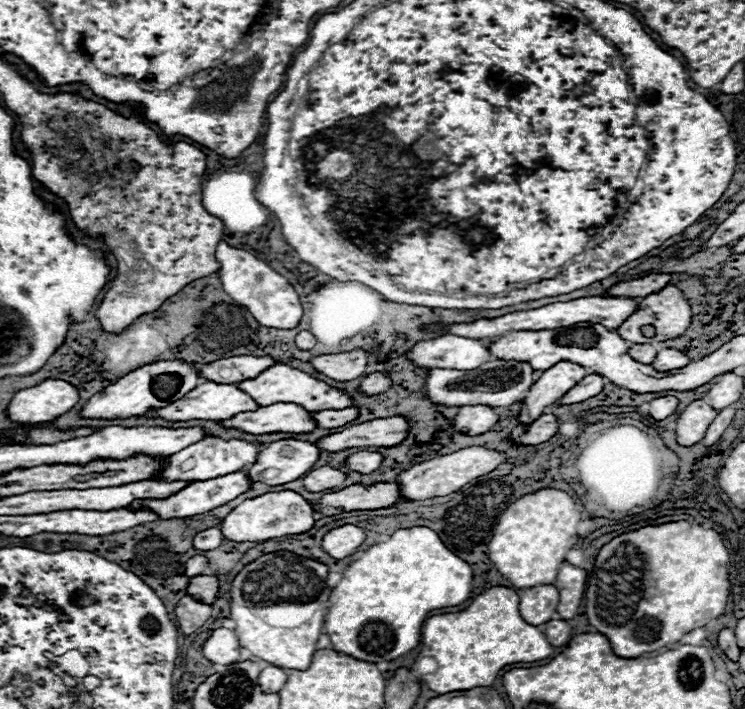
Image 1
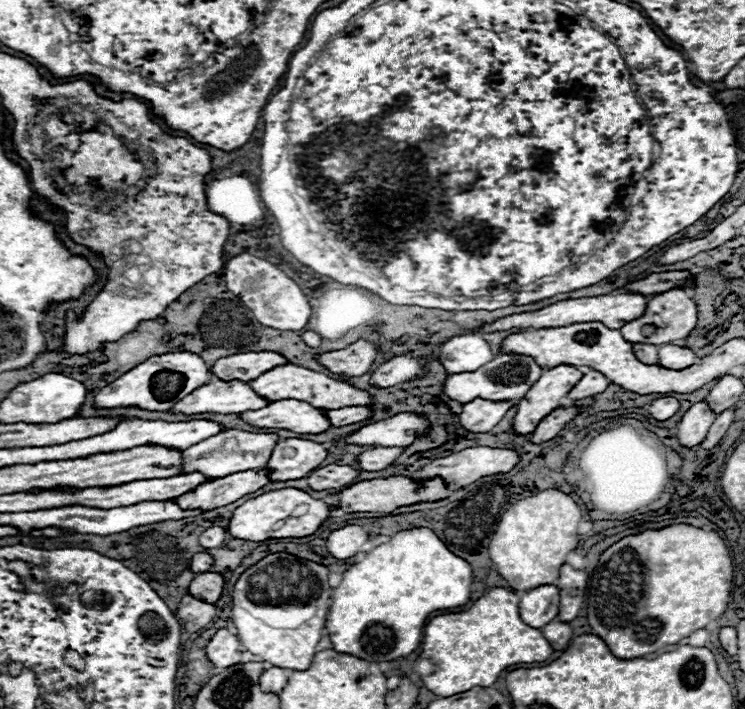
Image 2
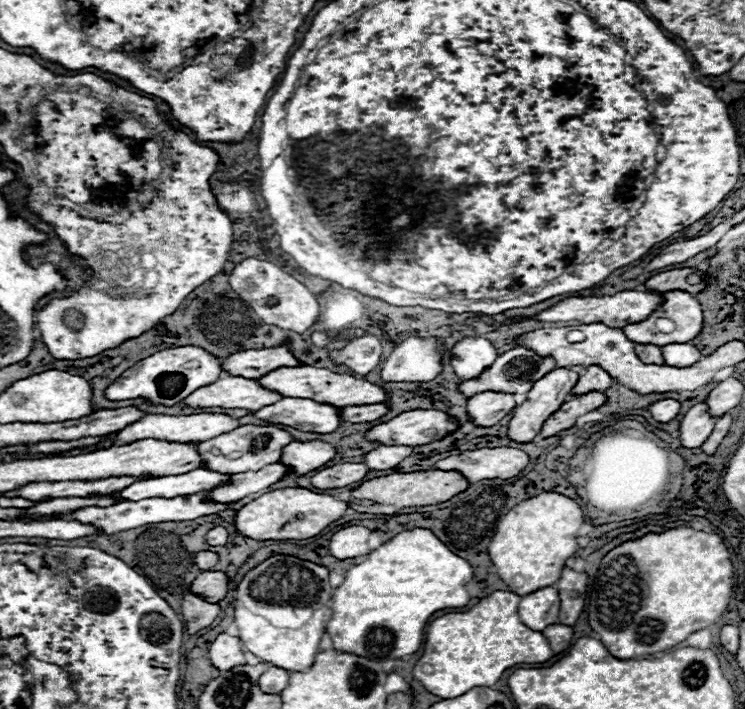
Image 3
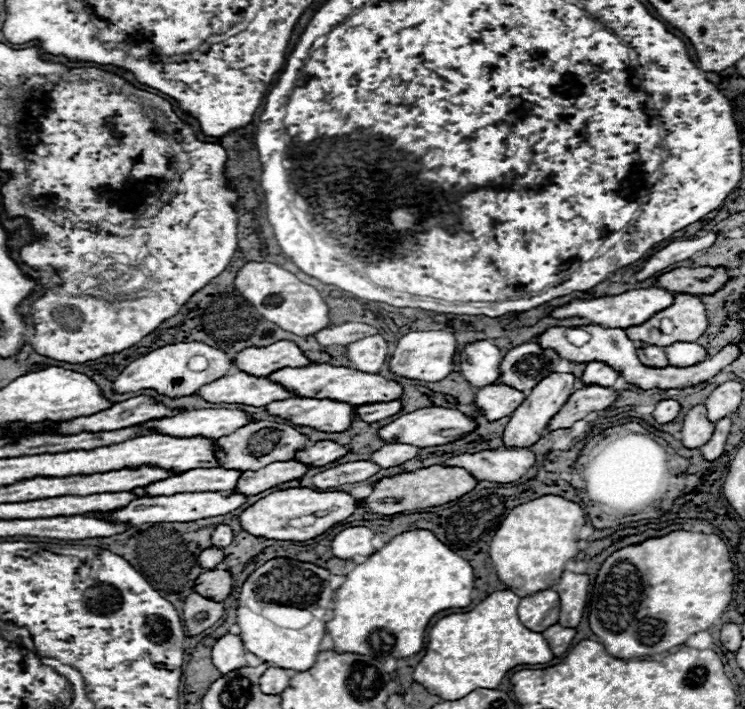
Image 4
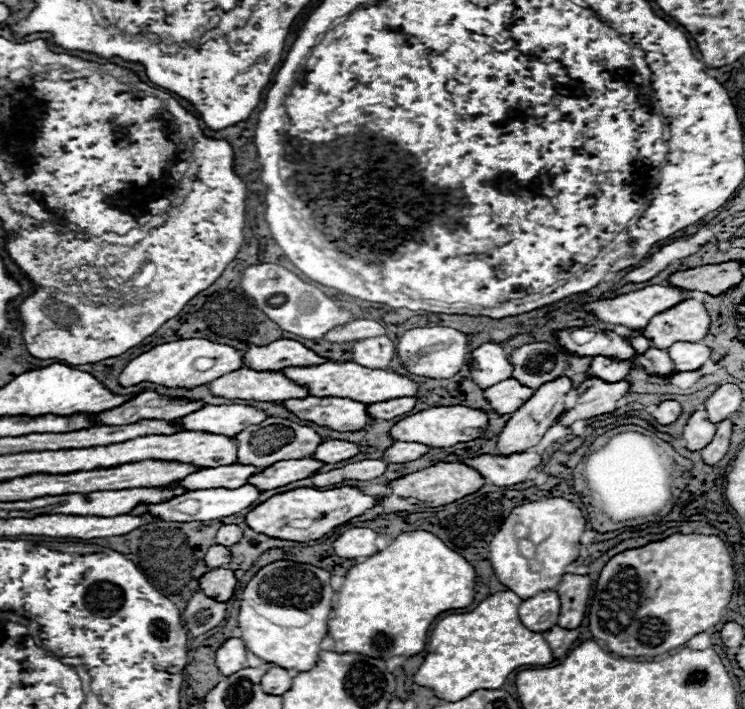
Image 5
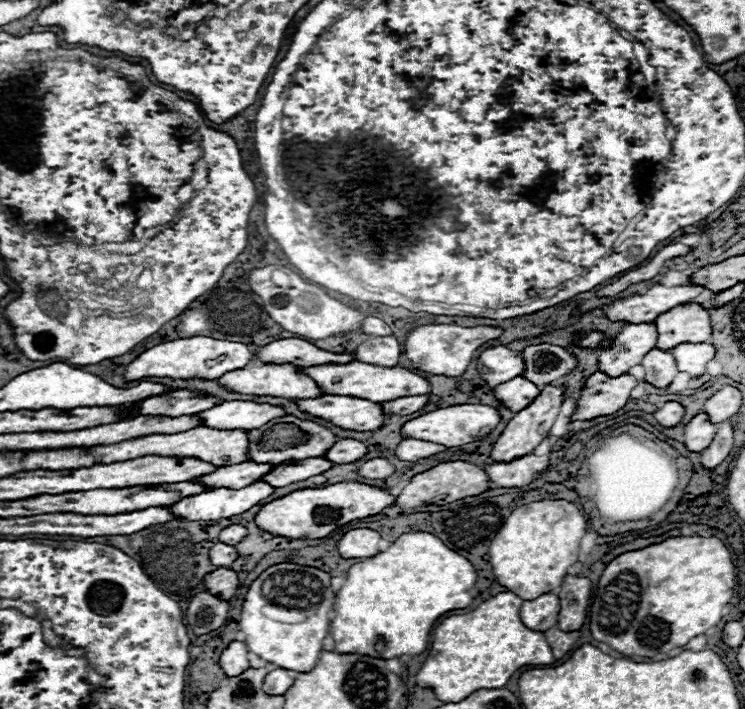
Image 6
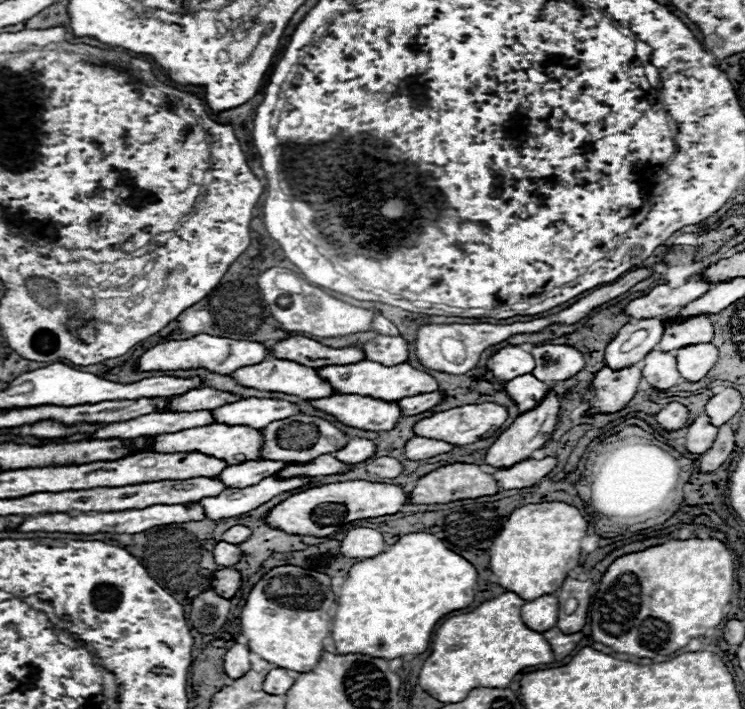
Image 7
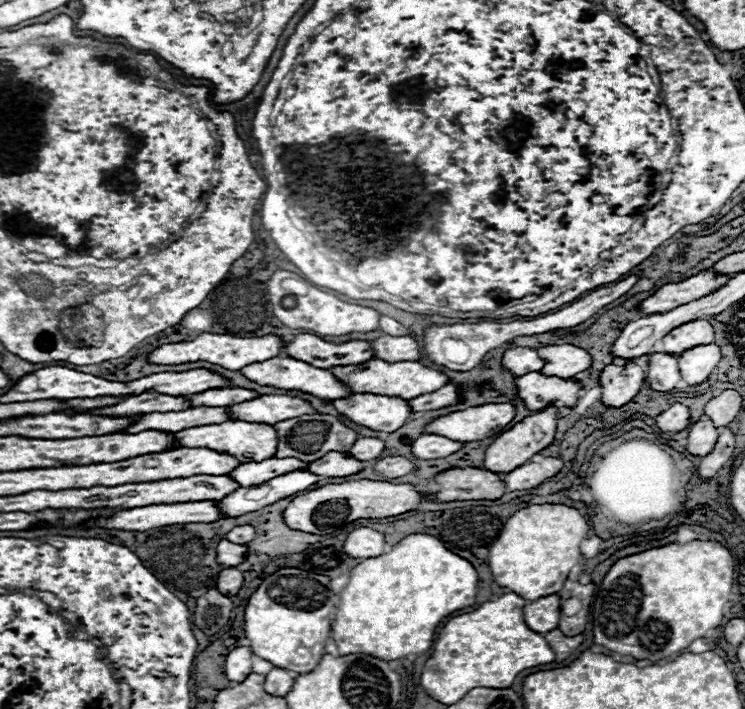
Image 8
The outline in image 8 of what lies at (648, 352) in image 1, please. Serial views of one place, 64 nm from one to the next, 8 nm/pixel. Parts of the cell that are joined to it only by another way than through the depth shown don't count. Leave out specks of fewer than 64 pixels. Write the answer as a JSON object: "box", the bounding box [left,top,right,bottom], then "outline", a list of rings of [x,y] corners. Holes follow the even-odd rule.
{"box":[646,352,680,392],"outline":[[[660,352],[650,354],[646,364],[646,382],[652,386],[652,390],[658,392],[670,392],[672,388],[676,388],[676,384],[680,382],[676,356]]]}

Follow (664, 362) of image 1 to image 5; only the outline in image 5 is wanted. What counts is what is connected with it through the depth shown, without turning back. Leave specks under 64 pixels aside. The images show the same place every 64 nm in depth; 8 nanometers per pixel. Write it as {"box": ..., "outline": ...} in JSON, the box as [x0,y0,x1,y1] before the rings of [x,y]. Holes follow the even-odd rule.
{"box":[668,342,710,372],"outline":[[[676,342],[668,348],[678,372],[694,372],[710,360],[710,348],[700,342]]]}

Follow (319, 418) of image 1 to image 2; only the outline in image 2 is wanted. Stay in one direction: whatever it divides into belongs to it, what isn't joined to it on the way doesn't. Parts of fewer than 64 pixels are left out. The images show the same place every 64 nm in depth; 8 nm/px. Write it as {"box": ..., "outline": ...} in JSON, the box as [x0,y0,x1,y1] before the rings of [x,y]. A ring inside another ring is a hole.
{"box":[326,406,370,426],"outline":[[[348,406],[348,408],[338,408],[338,410],[326,410],[326,416],[332,426],[346,426],[360,422],[370,416],[368,406]]]}

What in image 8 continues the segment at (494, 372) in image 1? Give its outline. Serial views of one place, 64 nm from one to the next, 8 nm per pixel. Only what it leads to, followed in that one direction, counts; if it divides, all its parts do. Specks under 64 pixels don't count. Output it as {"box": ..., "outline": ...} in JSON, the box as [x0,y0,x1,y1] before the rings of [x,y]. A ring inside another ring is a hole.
{"box":[536,344,590,378],"outline":[[[572,344],[542,346],[536,352],[544,360],[544,368],[540,370],[540,374],[544,376],[572,378],[578,372],[584,372],[590,368],[590,354]]]}

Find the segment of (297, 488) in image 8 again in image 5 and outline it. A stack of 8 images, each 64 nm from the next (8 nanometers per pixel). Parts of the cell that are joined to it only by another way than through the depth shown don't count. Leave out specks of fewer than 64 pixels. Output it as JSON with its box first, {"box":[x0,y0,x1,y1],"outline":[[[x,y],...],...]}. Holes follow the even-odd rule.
{"box":[132,488,262,522],"outline":[[[216,488],[216,490],[192,490],[192,492],[184,492],[182,496],[174,496],[166,502],[158,502],[158,504],[144,504],[140,502],[136,508],[132,508],[132,516],[142,516],[142,514],[152,514],[158,520],[178,520],[178,522],[196,522],[196,520],[216,520],[216,518],[224,518],[230,514],[240,512],[242,508],[250,506],[262,492],[256,492],[256,488],[236,488],[236,490],[226,490],[226,488]]]}

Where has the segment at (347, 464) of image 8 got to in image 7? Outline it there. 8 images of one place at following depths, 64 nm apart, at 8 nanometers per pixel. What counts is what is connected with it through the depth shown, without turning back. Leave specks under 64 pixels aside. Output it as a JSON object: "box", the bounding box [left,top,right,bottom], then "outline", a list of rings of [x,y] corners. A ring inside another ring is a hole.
{"box":[274,454,348,478],"outline":[[[332,454],[318,456],[316,460],[310,460],[308,464],[288,464],[280,472],[274,474],[274,478],[292,478],[292,476],[328,476],[336,472],[348,470],[348,464],[340,464]]]}

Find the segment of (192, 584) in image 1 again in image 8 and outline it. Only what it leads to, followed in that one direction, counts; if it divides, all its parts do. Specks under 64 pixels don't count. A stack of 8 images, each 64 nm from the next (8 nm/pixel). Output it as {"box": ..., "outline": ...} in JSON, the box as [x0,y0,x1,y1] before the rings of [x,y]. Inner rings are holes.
{"box":[216,568,244,598],"outline":[[[226,568],[226,570],[222,570],[222,572],[218,574],[218,578],[216,578],[216,588],[218,588],[220,594],[232,598],[232,596],[236,596],[238,590],[242,588],[242,582],[244,582],[244,576],[242,576],[240,570],[236,570],[236,568]]]}

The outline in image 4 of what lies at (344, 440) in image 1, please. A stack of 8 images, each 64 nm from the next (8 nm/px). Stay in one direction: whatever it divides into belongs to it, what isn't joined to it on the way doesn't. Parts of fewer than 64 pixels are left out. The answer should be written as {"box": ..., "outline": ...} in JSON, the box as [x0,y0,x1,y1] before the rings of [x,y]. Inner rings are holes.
{"box":[378,408,474,446],"outline":[[[420,408],[414,410],[410,414],[404,414],[400,418],[396,418],[394,422],[386,424],[384,428],[378,430],[378,436],[386,442],[386,444],[412,444],[412,446],[436,446],[436,444],[448,444],[448,440],[456,440],[460,436],[464,436],[466,432],[470,432],[474,428],[474,420],[464,416],[458,410],[448,410],[448,408]]]}

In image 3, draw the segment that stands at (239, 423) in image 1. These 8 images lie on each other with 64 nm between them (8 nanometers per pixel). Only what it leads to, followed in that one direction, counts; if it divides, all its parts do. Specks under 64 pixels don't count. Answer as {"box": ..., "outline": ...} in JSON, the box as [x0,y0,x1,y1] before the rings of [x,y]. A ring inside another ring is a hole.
{"box":[254,398,340,434],"outline":[[[282,398],[270,406],[254,412],[258,420],[266,420],[268,424],[282,424],[302,432],[318,432],[328,434],[340,426],[336,408],[328,404],[318,404],[308,398]]]}

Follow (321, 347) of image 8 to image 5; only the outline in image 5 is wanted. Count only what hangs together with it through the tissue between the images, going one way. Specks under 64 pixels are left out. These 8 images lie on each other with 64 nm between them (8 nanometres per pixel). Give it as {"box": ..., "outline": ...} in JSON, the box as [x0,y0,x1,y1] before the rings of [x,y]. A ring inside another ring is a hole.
{"box":[242,340,324,372],"outline":[[[276,340],[268,346],[252,346],[242,356],[244,366],[256,368],[258,372],[266,370],[280,370],[288,368],[288,364],[322,364],[324,358],[316,356],[314,352],[308,352],[300,342],[296,340]]]}

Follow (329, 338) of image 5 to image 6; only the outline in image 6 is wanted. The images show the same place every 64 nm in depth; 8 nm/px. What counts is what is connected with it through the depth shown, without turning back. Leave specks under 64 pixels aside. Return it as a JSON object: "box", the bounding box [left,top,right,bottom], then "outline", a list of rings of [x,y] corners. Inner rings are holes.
{"box":[358,316,392,336],"outline":[[[368,316],[368,318],[362,322],[362,326],[360,326],[358,332],[368,334],[368,336],[390,336],[390,334],[392,334],[390,326],[388,326],[386,322],[382,322],[380,318],[374,318],[374,316]]]}

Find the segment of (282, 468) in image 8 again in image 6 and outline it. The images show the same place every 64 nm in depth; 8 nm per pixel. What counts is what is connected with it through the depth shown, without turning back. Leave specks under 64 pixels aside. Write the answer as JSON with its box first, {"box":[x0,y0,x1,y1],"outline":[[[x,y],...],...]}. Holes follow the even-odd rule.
{"box":[192,462,272,488],"outline":[[[242,462],[242,464],[232,464],[228,468],[216,468],[222,472],[210,472],[204,476],[192,478],[192,482],[200,482],[204,486],[212,488],[244,488],[244,484],[256,482],[264,472],[268,472],[272,464],[256,464],[256,462]]]}

